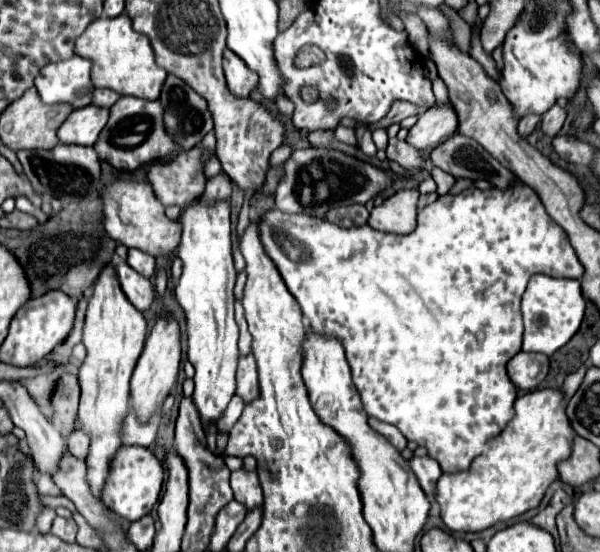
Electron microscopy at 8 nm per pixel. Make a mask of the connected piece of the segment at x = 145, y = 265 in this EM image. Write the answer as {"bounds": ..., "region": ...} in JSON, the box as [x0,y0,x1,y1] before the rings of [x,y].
{"bounds":[128,248,156,276],"region":[[[136,248],[128,250],[128,264],[142,276],[154,276],[156,274],[156,260],[148,256],[146,252],[140,252]]]}

